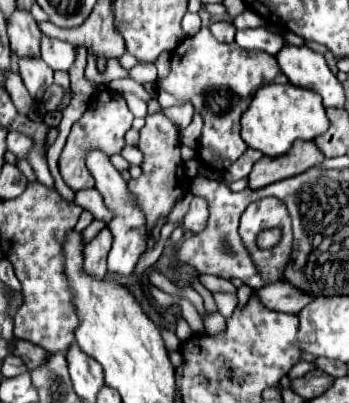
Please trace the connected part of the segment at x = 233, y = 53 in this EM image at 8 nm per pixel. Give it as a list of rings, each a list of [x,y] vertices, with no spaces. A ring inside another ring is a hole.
[[[200,28],[198,34],[184,38],[172,52],[170,62],[170,74],[162,82],[164,90],[176,94],[182,102],[190,100],[194,110],[198,110],[204,118],[198,156],[210,170],[228,170],[230,164],[248,148],[240,136],[240,116],[246,112],[254,92],[272,82],[286,84],[288,78],[282,74],[276,56],[244,50],[236,42],[222,44],[208,28]]]

